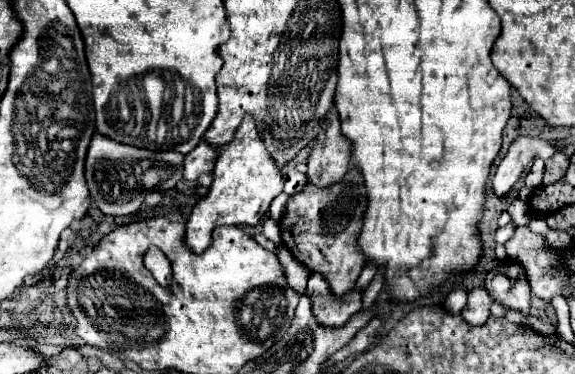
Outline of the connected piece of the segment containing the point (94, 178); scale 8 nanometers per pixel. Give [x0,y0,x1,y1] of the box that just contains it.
[86,132,184,216]

